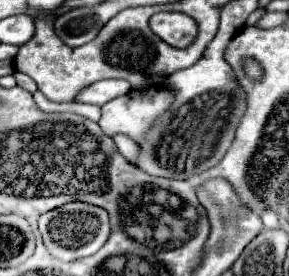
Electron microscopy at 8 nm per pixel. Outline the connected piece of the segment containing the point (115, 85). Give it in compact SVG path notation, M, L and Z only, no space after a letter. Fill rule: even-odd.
M104 79L104 81L92 83L92 87L84 89L76 101L104 105L104 103L128 93L128 89L130 89L130 83L124 79Z

